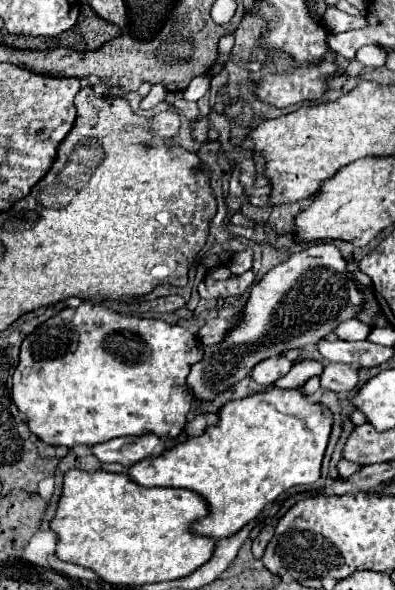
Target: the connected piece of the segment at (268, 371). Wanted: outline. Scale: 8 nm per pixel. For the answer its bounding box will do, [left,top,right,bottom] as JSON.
[251,356,293,388]

